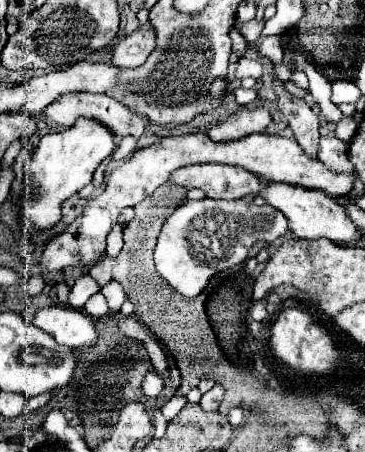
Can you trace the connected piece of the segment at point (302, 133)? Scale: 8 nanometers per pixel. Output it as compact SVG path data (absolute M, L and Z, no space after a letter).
M273 76L273 90L277 94L277 108L285 116L295 140L305 150L307 156L317 158L319 144L319 118L303 98L295 98L285 90L285 84Z

